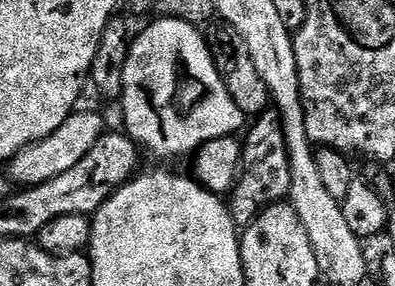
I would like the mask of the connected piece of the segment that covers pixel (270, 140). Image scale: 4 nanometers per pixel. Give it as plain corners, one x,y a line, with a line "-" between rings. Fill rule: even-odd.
269,116
253,122
250,134
242,141
242,168
238,181
228,194
230,217
235,225
245,227
270,205
285,202
290,196
290,152
286,137
277,124
270,125

